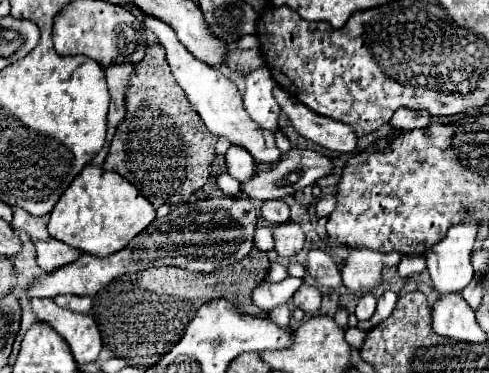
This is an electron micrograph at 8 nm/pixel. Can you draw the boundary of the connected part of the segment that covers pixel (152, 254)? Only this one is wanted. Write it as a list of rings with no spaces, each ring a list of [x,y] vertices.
[[[208,197],[194,203],[186,203],[182,207],[172,207],[166,217],[154,219],[140,235],[136,235],[136,239],[132,239],[132,243],[128,243],[124,251],[118,251],[110,257],[94,257],[84,253],[78,261],[48,273],[44,279],[34,281],[28,289],[28,295],[56,297],[62,293],[72,293],[94,297],[116,277],[166,265],[180,267],[192,273],[212,273],[220,267],[228,267],[244,259],[250,253],[256,225],[256,209],[252,201],[244,197]]]

